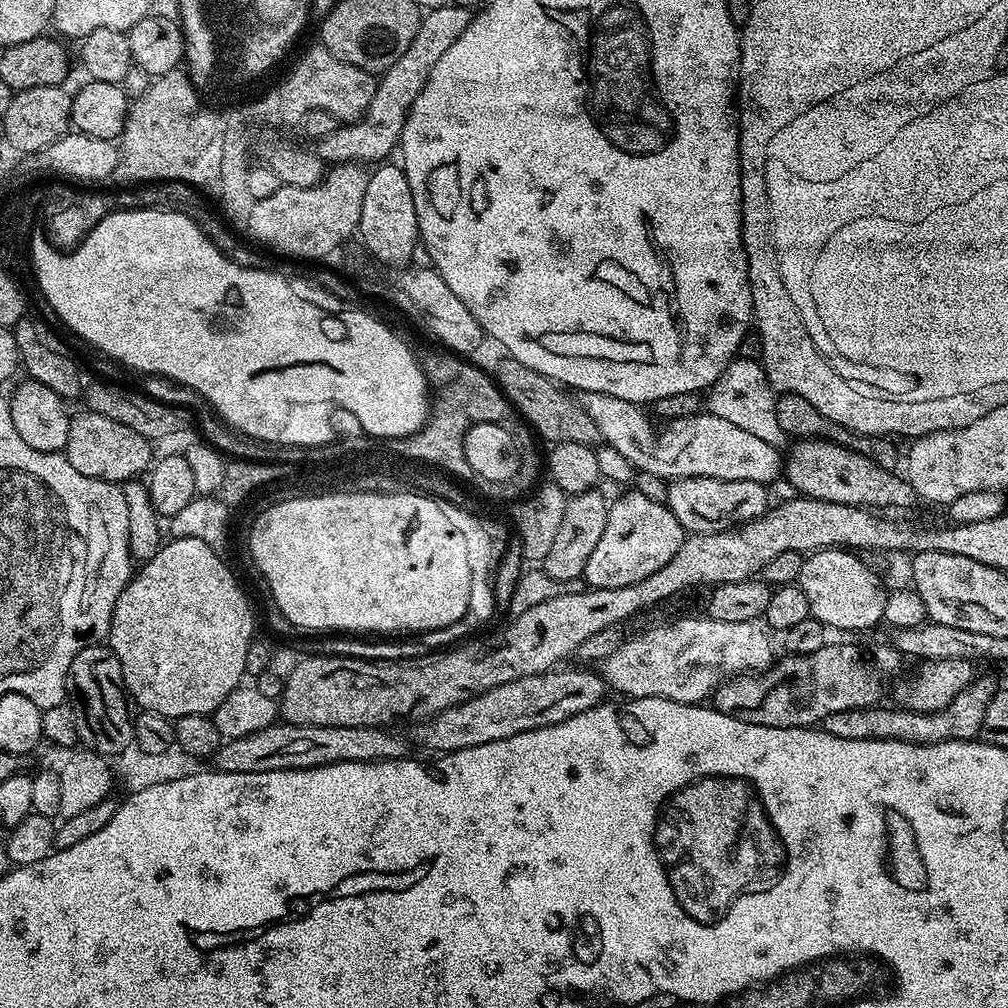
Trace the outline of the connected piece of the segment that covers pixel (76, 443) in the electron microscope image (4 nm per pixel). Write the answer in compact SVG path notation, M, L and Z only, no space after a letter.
M81 410L72 416L63 455L67 456L70 466L74 466L78 474L123 485L127 481L143 477L151 469L154 463L152 448L153 441L142 438L142 434L130 430L130 426L114 422L114 418L106 418L106 414Z

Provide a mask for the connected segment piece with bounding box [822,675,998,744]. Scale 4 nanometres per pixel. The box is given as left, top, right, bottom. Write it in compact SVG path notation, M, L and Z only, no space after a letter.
M981 675L950 706L937 712L908 712L905 708L877 706L875 708L859 708L858 710L838 710L838 714L830 714L822 722L823 731L834 734L834 738L856 738L858 740L897 740L911 744L933 744L947 740L974 740L979 737L986 706L990 706L990 698L998 691L990 677Z

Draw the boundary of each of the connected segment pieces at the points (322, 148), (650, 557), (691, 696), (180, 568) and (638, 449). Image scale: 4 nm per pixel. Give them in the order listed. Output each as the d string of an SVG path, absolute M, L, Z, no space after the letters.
M449 2L440 8L429 8L421 15L418 34L414 34L414 42L376 81L376 93L365 110L364 115L355 122L341 123L331 134L319 141L318 151L325 165L355 164L366 166L384 162L388 156L397 151L400 135L408 117L410 106L414 106L414 98L422 94L422 86L426 86L426 78L430 78L430 70L438 63L438 58L462 38L462 30L470 26L474 12L471 8L463 8L459 2Z
M628 490L625 496L608 504L606 530L586 562L582 580L588 588L621 588L642 578L650 578L654 570L662 570L684 541L686 531L666 503L646 498L646 494Z
M701 614L648 628L633 640L625 639L614 654L606 657L602 663L605 685L633 700L666 698L683 704L704 704L724 681L765 671L773 663L769 633L758 625L722 622Z
M176 536L172 541L161 543L160 549L139 565L138 571L129 579L128 585L122 590L118 602L114 606L114 614L110 622L110 630L106 637L107 647L111 648L112 653L118 658L122 666L122 678L127 695L131 703L137 709L145 712L152 712L154 715L162 715L169 718L185 716L186 714L198 714L199 716L211 716L216 708L235 688L241 687L246 673L246 654L248 647L254 643L252 631L256 628L256 620L252 617L252 608L248 605L248 596L240 589L240 584L236 581L236 576L224 565L224 560L220 557L221 553L215 548L206 546L202 538L182 538Z
M582 392L578 399L582 410L594 418L600 440L622 454L639 472L655 474L669 482L688 477L712 477L763 484L775 483L783 473L782 456L775 445L707 410L686 418L657 422L641 405L610 398L610 394Z

